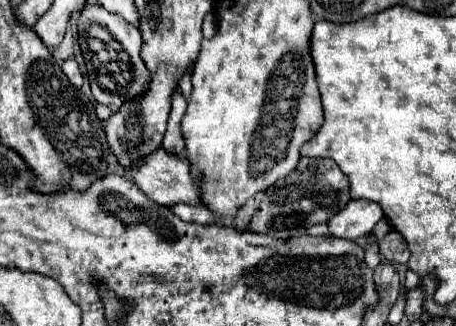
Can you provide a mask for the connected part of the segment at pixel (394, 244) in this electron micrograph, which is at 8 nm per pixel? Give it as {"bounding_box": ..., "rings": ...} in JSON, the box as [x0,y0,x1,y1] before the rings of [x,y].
{"bounding_box":[379,231,409,265],"rings":[[[397,231],[387,233],[387,237],[383,237],[379,241],[379,249],[381,249],[381,255],[389,263],[407,265],[407,261],[409,261],[409,247],[405,245],[405,239]]]}

